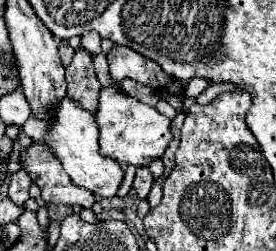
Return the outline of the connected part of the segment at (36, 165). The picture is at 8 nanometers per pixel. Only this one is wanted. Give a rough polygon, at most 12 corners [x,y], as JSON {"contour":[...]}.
{"contour":[[32,143],[20,167],[46,203],[92,209],[94,195],[72,183],[48,147]]}

